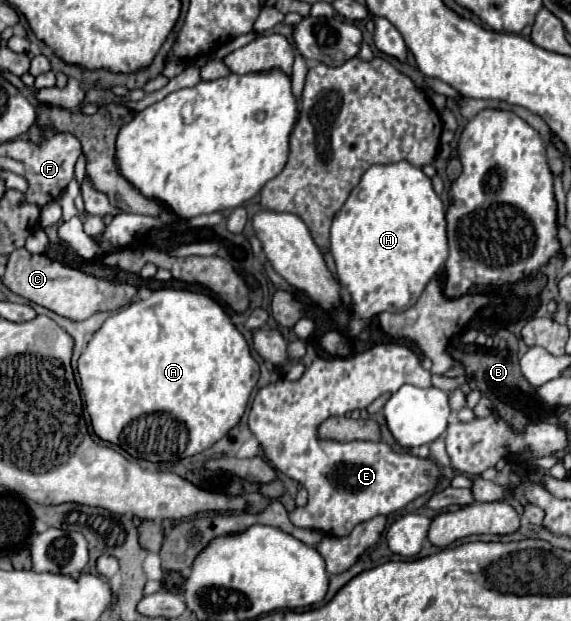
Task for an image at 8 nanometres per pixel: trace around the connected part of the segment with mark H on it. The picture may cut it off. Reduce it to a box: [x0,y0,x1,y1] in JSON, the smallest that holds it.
[331,160,449,338]

